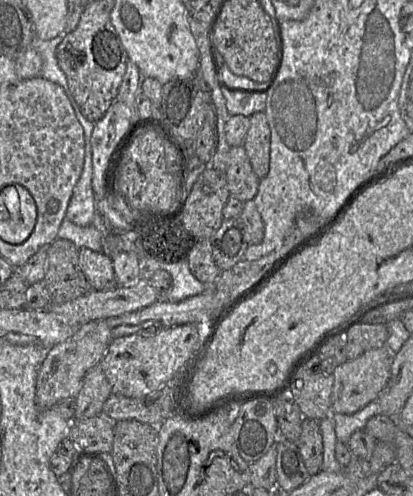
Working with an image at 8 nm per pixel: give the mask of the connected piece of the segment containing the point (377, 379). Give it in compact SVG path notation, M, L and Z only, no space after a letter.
M383 345L366 351L356 359L336 365L331 413L352 414L376 400L389 382L394 355Z

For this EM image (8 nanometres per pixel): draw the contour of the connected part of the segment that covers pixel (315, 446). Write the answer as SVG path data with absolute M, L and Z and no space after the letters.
M303 418L301 435L296 442L309 474L322 471L323 439L319 421Z

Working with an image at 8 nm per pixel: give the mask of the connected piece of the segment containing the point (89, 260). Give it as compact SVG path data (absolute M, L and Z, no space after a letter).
M79 248L79 264L92 290L108 291L118 287L112 258L88 248Z

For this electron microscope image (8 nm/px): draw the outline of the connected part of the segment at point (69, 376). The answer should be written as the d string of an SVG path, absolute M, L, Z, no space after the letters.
M95 320L80 326L67 340L49 349L47 357L43 361L36 379L35 402L39 409L47 410L67 398L75 398L82 388L82 382L86 373L99 365L105 357L112 341L112 333L105 320Z

